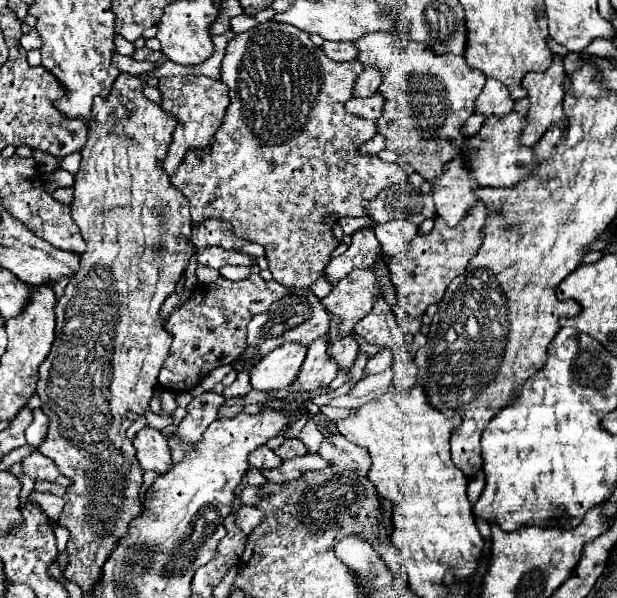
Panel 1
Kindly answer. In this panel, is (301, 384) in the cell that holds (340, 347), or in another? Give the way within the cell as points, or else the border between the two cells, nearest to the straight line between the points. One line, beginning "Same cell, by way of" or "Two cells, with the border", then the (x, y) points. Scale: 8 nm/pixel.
Two cells, with the border (327, 336), (329, 341), (329, 348), (327, 353), (329, 354), (329, 356), (331, 356), (331, 358), (333, 358), (333, 360), (335, 360), (339, 371)

